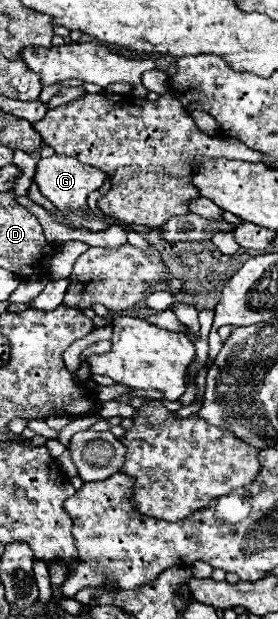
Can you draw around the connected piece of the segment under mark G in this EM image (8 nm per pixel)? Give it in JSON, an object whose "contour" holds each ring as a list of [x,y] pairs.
{"contour":[[[53,154],[49,158],[41,158],[37,162],[37,172],[35,172],[35,184],[39,186],[41,194],[51,200],[55,204],[55,208],[67,212],[67,210],[81,210],[81,208],[87,208],[87,196],[101,188],[101,184],[105,182],[105,174],[99,172],[97,168],[91,168],[83,162],[79,162],[77,158],[71,158],[71,156],[59,156],[59,154]]]}

